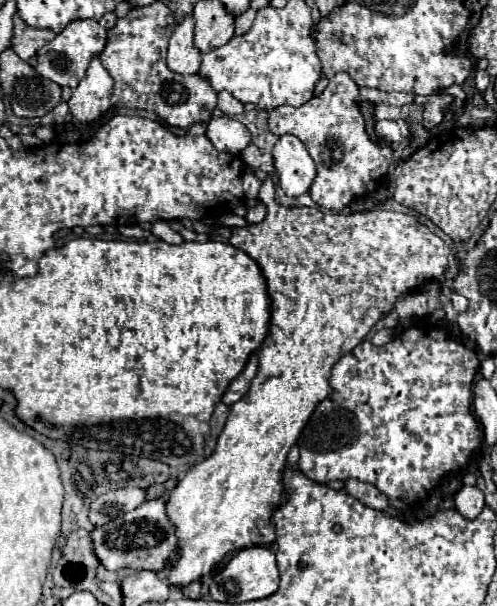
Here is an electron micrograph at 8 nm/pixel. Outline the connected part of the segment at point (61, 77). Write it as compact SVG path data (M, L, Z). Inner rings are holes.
M84 19L84 21L72 21L62 33L56 35L56 39L52 39L50 43L46 43L36 55L38 55L38 65L36 65L36 71L62 85L62 87L70 87L74 89L80 79L84 77L90 61L102 53L106 45L106 29L98 23L98 21L92 21L92 19Z

